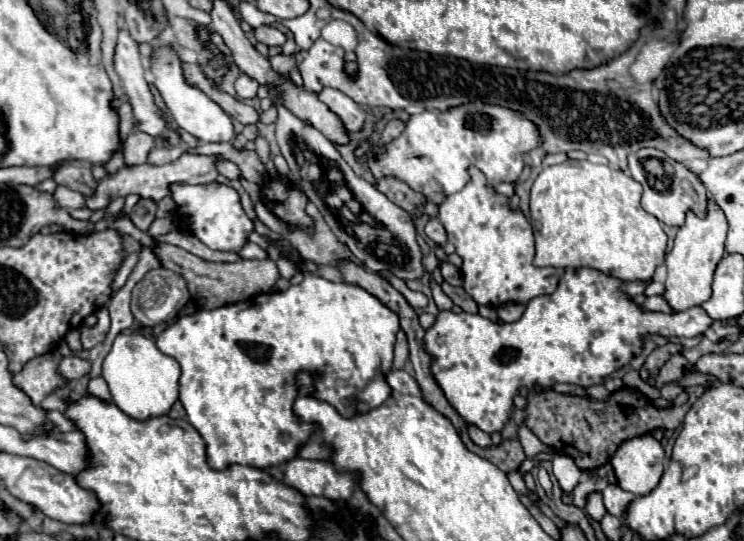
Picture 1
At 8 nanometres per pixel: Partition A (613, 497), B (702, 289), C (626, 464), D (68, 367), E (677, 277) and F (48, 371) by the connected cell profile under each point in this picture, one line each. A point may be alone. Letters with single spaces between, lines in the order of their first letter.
A
B E
C
D
F

